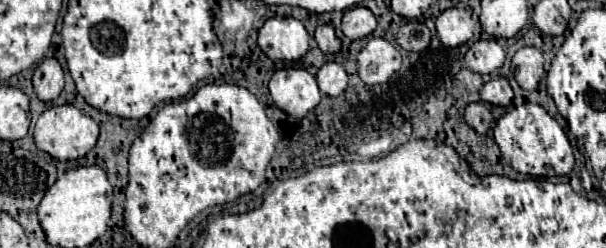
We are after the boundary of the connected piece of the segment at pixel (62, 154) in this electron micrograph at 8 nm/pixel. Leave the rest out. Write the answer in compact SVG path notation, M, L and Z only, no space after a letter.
M62 104L62 106L50 106L40 114L34 128L34 142L40 150L48 152L56 160L78 160L78 158L84 158L96 146L98 134L100 134L100 128L96 120L92 120L74 104Z

